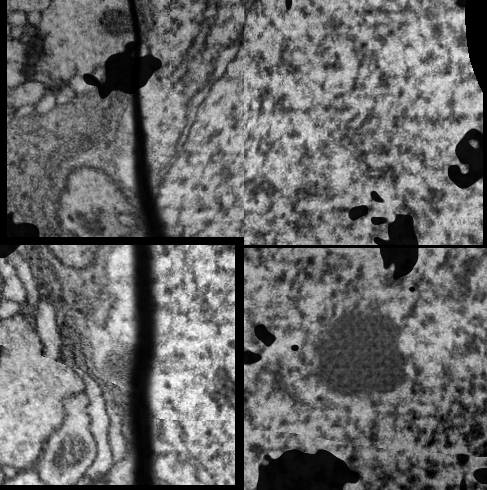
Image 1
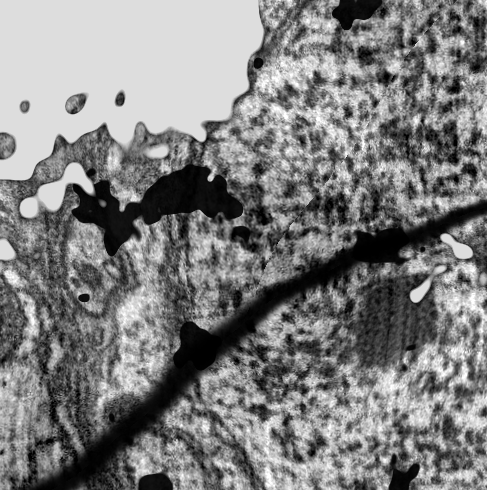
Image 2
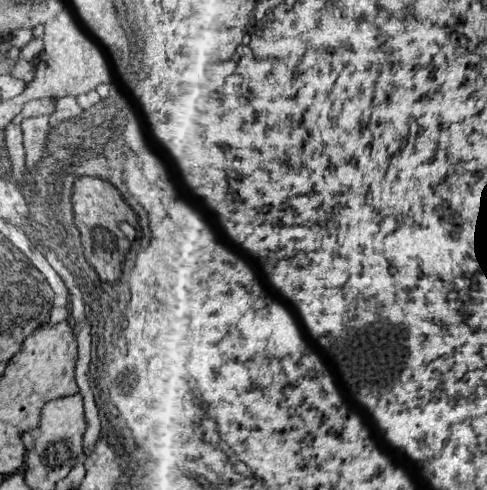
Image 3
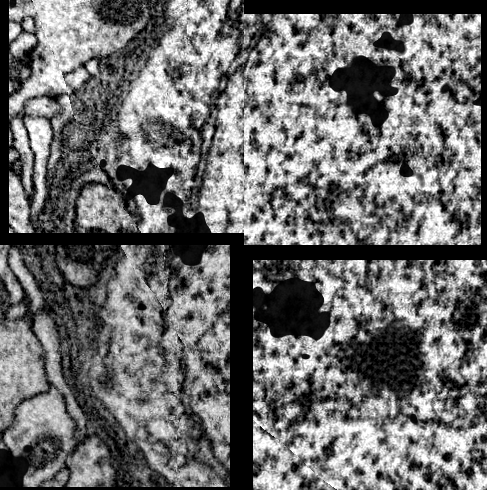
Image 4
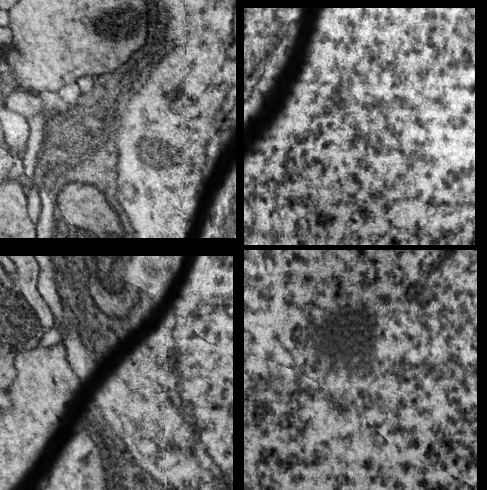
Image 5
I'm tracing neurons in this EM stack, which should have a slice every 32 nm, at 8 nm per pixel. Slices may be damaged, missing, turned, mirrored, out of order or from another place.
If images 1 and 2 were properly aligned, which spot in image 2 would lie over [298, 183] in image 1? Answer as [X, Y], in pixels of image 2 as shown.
[366, 197]

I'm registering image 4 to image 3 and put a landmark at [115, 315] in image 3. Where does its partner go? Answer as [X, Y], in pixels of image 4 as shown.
[85, 315]

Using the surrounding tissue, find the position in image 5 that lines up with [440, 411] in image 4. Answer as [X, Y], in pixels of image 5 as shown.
[402, 392]

